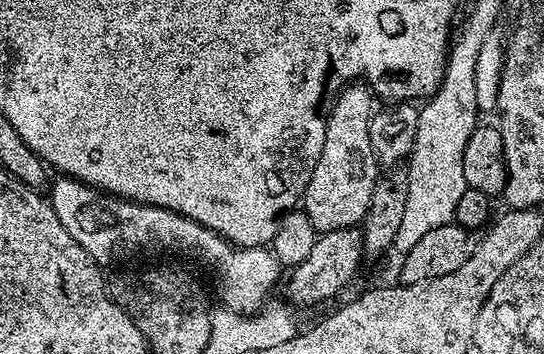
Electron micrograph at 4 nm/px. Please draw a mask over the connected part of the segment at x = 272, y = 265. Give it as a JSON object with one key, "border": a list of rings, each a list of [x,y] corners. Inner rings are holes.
{"border":[[[61,175],[56,179],[51,204],[55,215],[59,215],[59,223],[67,227],[71,239],[87,251],[90,259],[102,267],[108,266],[112,257],[125,257],[140,249],[182,249],[185,253],[194,253],[213,272],[220,304],[231,312],[246,315],[261,309],[266,298],[274,292],[277,276],[283,273],[282,266],[277,264],[268,248],[242,249],[239,245],[230,245],[224,237],[190,217],[180,217],[169,209],[122,201],[120,197],[106,195],[73,177]]]}

